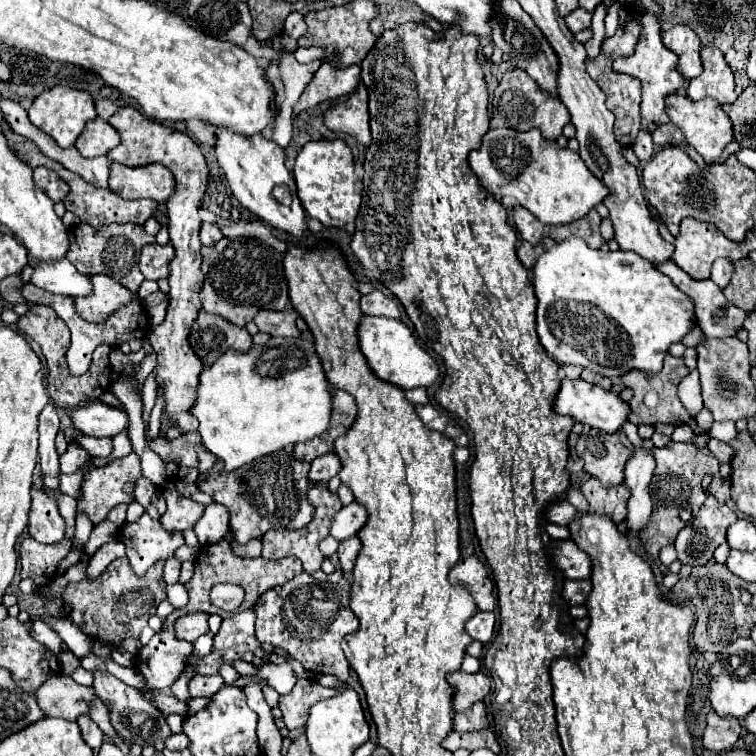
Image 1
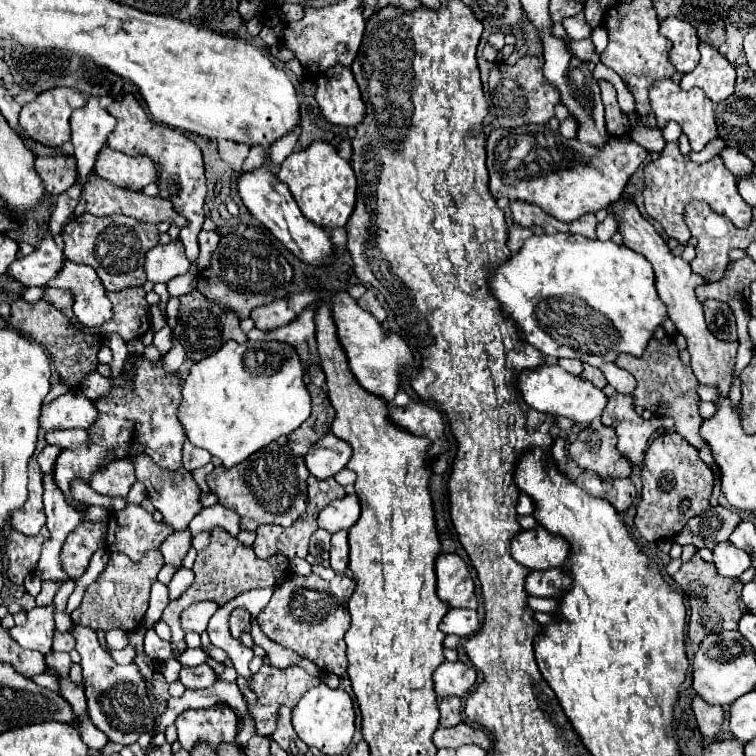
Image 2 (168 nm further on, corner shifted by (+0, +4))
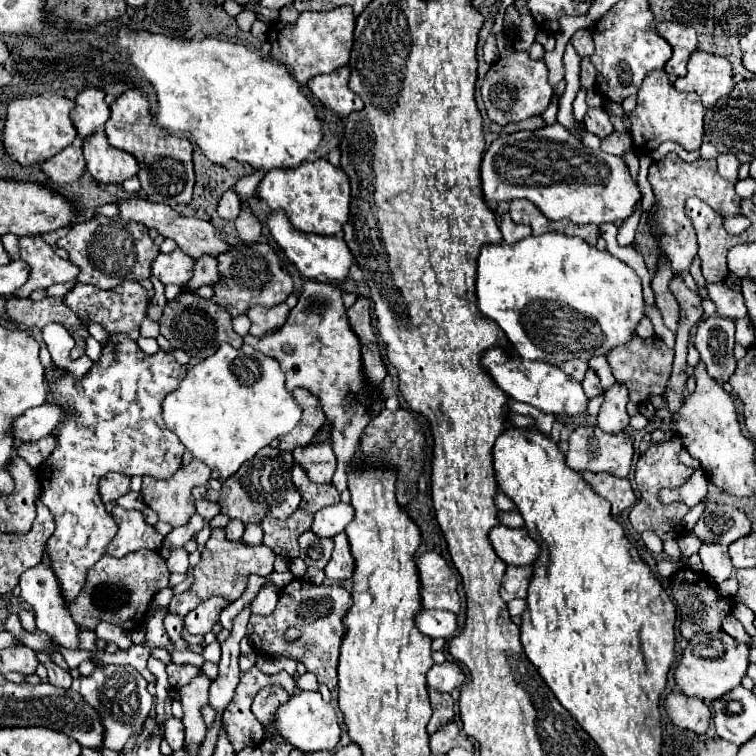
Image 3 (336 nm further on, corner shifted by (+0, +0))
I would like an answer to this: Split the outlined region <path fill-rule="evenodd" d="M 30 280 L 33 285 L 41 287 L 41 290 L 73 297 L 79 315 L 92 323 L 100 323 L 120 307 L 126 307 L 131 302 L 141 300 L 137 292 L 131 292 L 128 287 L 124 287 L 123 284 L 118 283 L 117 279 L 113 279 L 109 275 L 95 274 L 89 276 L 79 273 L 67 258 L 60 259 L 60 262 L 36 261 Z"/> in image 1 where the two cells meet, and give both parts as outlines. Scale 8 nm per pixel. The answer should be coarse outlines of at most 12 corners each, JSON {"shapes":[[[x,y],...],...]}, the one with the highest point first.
{"shapes":[[[67,258],[36,261],[30,280],[74,299],[93,293],[91,277]],[[105,274],[90,275],[93,293],[74,299],[81,317],[100,323],[138,293]]]}

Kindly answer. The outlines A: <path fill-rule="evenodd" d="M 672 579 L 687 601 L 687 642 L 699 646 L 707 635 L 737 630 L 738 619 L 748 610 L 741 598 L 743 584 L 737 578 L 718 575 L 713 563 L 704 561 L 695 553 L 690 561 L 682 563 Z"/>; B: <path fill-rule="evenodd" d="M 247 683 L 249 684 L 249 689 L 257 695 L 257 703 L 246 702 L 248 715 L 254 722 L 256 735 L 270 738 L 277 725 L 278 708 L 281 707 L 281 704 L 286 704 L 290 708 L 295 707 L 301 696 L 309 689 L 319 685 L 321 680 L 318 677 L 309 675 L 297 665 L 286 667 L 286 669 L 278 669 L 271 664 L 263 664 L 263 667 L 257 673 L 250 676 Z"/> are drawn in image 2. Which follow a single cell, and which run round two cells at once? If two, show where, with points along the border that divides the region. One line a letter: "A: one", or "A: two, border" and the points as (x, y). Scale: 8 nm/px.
A: one
B: one

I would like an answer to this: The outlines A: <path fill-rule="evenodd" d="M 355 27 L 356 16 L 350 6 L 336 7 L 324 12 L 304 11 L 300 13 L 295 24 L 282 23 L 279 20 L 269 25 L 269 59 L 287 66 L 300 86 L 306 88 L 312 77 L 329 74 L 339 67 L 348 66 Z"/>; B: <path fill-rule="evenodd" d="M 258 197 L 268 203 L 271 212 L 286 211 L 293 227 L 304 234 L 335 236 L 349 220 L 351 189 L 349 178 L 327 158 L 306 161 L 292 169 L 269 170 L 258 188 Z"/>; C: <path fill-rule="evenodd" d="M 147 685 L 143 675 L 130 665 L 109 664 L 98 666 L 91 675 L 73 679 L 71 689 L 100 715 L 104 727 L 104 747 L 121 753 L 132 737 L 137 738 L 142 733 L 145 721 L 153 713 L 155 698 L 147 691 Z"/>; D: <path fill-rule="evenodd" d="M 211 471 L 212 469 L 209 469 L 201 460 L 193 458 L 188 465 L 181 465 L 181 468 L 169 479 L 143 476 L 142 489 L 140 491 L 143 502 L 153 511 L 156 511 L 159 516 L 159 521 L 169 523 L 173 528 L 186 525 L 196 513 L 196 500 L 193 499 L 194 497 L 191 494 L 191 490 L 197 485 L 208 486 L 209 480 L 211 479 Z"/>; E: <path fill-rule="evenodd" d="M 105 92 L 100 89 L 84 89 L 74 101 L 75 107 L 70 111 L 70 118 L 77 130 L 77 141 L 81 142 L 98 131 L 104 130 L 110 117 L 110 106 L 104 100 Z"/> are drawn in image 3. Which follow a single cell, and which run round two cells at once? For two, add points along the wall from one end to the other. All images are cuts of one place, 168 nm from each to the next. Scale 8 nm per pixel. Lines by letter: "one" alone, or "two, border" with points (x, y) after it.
A: one
B: one
C: one
D: one
E: one

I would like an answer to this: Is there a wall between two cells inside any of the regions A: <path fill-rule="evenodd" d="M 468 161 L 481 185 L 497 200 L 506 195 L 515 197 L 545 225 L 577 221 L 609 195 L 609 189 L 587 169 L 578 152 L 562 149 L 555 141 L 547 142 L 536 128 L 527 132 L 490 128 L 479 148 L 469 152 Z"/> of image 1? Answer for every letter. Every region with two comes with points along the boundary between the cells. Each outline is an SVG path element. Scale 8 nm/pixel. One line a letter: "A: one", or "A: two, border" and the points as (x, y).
A: one

